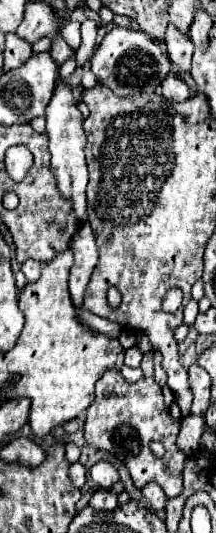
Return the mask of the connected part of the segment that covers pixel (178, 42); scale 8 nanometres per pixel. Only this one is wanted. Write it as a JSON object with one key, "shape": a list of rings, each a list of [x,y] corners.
{"shape":[[[170,27],[166,33],[166,51],[174,65],[174,71],[178,71],[180,75],[190,71],[190,59],[194,53],[194,45],[190,45],[188,35],[182,35],[174,27]]]}

